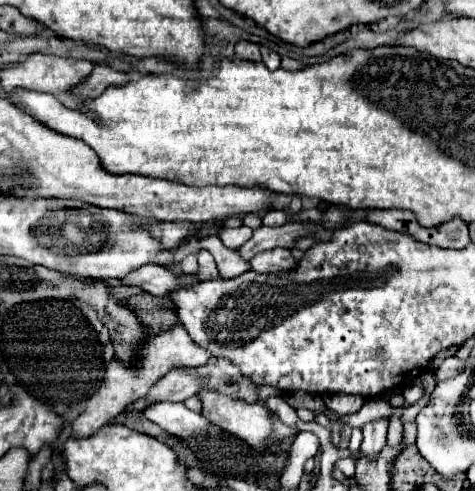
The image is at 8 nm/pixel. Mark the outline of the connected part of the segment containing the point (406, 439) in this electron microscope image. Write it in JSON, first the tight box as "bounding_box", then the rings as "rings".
{"bounding_box":[402,421,416,449],"rings":[[[414,421],[410,423],[406,423],[403,426],[403,433],[402,433],[402,443],[404,446],[404,449],[406,449],[408,446],[413,445],[416,440],[416,424]]]}

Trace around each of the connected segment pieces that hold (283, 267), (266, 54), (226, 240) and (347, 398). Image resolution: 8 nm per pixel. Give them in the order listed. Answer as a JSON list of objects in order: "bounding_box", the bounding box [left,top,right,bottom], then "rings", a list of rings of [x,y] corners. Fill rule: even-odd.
[{"bounding_box":[250,249,296,273],"rings":[[[268,249],[260,255],[254,255],[250,259],[250,271],[256,273],[278,273],[278,271],[288,271],[292,269],[296,259],[290,255],[288,249]]]},{"bounding_box":[260,45,280,69],"rings":[[[262,45],[260,49],[262,49],[262,61],[266,63],[266,67],[268,69],[278,69],[280,67],[280,55],[272,49],[268,49],[266,45]]]},{"bounding_box":[220,227,252,249],"rings":[[[238,227],[238,229],[224,229],[220,233],[220,239],[222,243],[228,247],[228,249],[238,249],[242,243],[246,243],[248,239],[252,237],[252,229],[250,227]]]},{"bounding_box":[324,395,364,415],"rings":[[[324,395],[324,403],[338,415],[350,415],[360,411],[364,399],[360,395]]]}]

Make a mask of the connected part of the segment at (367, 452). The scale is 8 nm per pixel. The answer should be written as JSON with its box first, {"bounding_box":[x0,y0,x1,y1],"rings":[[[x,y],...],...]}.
{"bounding_box":[360,421,388,461],"rings":[[[374,421],[362,427],[362,433],[364,433],[364,439],[360,445],[362,459],[370,459],[370,461],[378,459],[380,451],[386,445],[386,429],[388,429],[388,421]]]}

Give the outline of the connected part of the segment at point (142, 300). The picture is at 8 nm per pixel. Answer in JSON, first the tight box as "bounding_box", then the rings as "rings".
{"bounding_box":[126,293,178,335],"rings":[[[140,293],[126,301],[144,323],[150,335],[164,333],[178,323],[176,307],[172,305],[170,297],[154,297],[150,293]]]}

